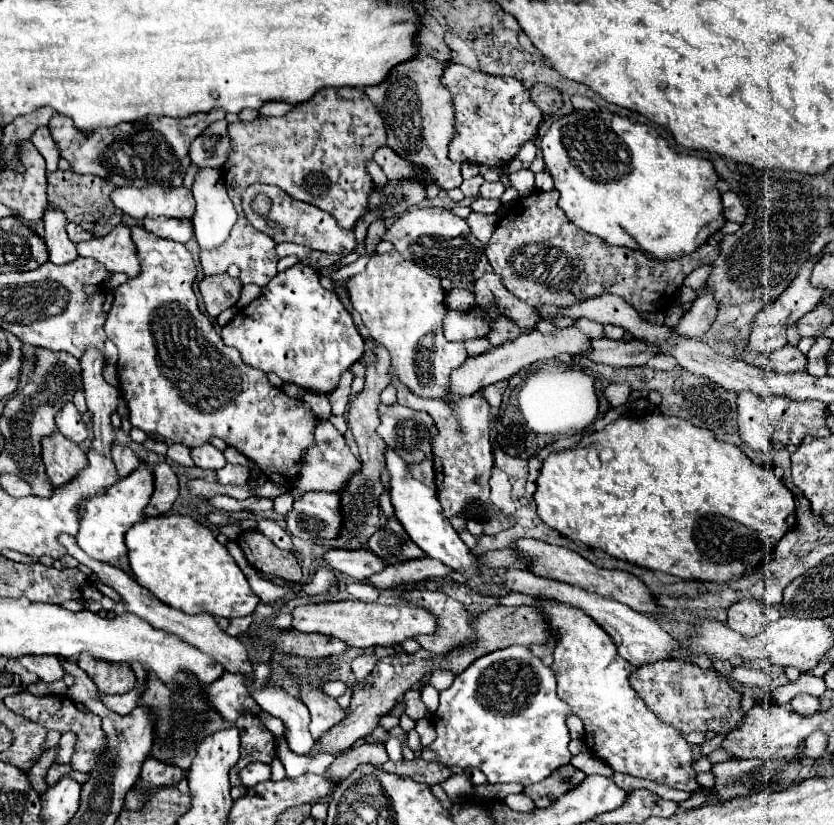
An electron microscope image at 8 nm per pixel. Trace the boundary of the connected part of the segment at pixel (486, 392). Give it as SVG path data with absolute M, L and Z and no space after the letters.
M496 382L496 384L486 386L486 388L482 390L482 396L488 400L488 404L490 404L490 408L492 408L494 412L498 412L498 408L500 408L502 394L504 394L506 386L508 386L508 382Z

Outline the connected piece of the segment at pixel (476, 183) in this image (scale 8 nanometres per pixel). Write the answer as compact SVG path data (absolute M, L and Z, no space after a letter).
M478 174L478 176L474 176L474 178L470 178L470 180L464 180L462 182L462 186L460 186L460 190L464 192L464 196L480 196L480 186L482 186L482 182L484 182L484 178Z

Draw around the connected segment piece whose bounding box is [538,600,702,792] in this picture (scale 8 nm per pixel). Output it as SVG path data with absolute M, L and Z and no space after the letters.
M548 600L538 602L538 606L548 616L548 622L556 634L552 670L558 680L558 696L572 708L572 714L576 714L584 722L584 730L586 730L584 742L588 744L588 748L596 756L600 756L608 766L612 766L616 772L658 780L678 790L690 790L690 792L700 790L702 786L698 784L696 770L692 766L694 764L692 746L688 744L686 736L676 732L676 728L668 726L666 722L660 722L660 718L646 706L640 694L636 694L636 690L630 686L628 676L636 668L628 664L624 658L620 658L612 638L590 616L586 616L578 608L572 608L566 604L554 604Z

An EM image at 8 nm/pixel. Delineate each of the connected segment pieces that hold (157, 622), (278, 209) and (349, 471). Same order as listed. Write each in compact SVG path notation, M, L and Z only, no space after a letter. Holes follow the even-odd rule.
M62 534L62 536L60 536L60 544L62 544L62 546L68 550L68 554L74 556L80 564L92 568L92 572L94 572L106 586L110 586L112 590L118 592L118 596L122 598L122 602L124 602L124 606L126 606L126 612L132 612L132 614L144 618L144 620L150 622L154 628L160 628L160 630L178 634L178 636L184 638L186 642L190 642L190 644L194 644L196 648L200 648L204 654L216 658L216 662L220 662L228 672L242 672L242 674L246 674L246 676L252 674L252 662L250 662L250 658L248 658L248 652L246 652L244 644L242 644L238 638L232 638L232 636L224 634L224 632L218 628L214 616L210 616L210 614L196 614L196 616L192 614L192 616L190 616L190 614L184 614L184 612L180 612L180 610L172 610L172 606L164 606L164 602L160 602L150 590L146 590L144 586L140 586L140 584L138 584L134 578L130 578L124 570L114 568L114 566L108 566L108 564L104 564L104 562L100 562L100 560L90 558L88 554L84 554L84 550L80 550L80 546L76 544L76 538L74 538L74 536Z
M254 184L250 186L248 190L244 190L242 194L242 208L248 222L268 234L276 244L280 242L290 242L290 240L298 240L298 244L304 244L304 246L310 246L312 250L320 250L320 252L328 252L328 254L350 254L354 248L356 248L356 238L354 238L354 232L352 230L344 230L328 212L322 212L320 208L312 206L312 204L306 204L306 202L300 202L300 200L294 200L290 198L286 192L282 192L280 188L276 186L266 186L266 184ZM258 194L266 194L272 202L270 206L270 212L266 216L260 216L258 212L252 210L252 202ZM268 220L274 220L278 222L284 230L282 232L274 232L270 226L268 226Z
M318 420L316 422L316 430L314 430L316 442L314 446L310 446L302 458L302 468L300 468L300 476L294 484L292 496L300 498L302 494L310 492L310 490L326 490L326 492L340 492L342 486L346 486L348 478L360 470L360 462L358 458L350 452L344 436L328 422L328 420Z

